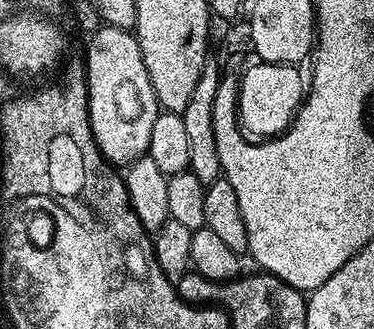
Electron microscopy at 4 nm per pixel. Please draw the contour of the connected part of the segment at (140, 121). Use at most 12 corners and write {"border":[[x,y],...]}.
{"border":[[102,26],[84,59],[105,160],[150,151],[160,111],[138,38]]}

